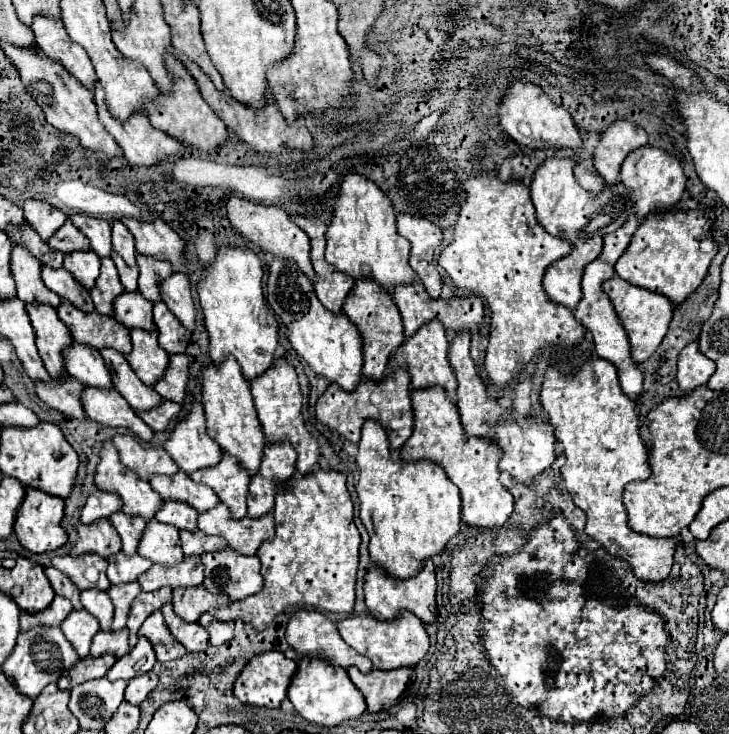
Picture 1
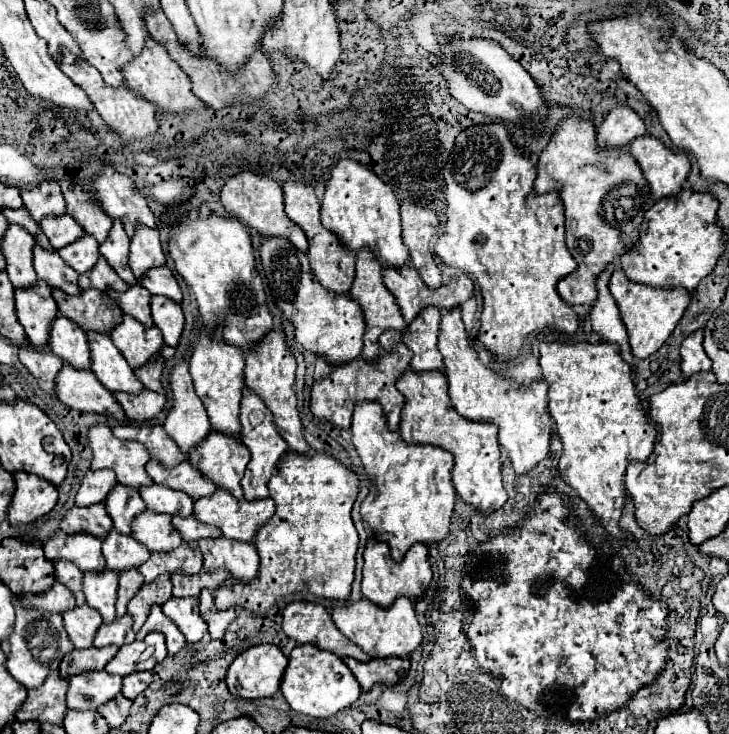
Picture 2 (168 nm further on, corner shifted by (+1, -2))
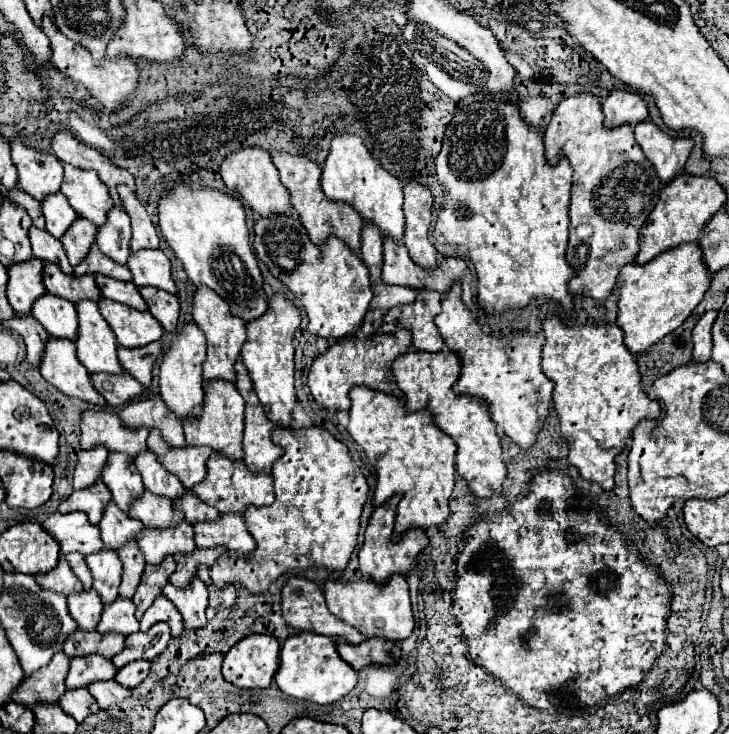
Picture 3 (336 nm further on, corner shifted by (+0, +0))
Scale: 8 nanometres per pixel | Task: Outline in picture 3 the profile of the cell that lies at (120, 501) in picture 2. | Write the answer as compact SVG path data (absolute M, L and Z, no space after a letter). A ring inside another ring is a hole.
M109 453L101 477L107 483L109 491L113 493L113 501L125 513L129 511L131 499L143 493L141 475L137 473L135 463L129 457L125 457L125 453Z

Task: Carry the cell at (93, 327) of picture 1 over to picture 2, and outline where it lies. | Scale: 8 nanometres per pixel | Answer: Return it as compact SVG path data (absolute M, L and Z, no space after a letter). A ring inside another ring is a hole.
M86 289L76 297L64 295L64 291L52 291L52 295L58 303L58 311L84 331L110 333L122 321L120 307L96 289Z

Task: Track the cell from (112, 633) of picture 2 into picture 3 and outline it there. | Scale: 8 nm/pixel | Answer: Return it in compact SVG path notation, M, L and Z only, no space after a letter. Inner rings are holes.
M117 597L113 603L105 605L101 621L97 625L97 631L99 633L115 631L115 633L121 633L121 635L135 633L135 631L139 631L139 621L135 619L133 613L135 613L133 601Z

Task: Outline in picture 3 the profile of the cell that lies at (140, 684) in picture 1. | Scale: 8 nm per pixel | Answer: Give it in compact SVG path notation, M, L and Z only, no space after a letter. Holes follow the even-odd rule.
M131 661L127 665L123 665L121 669L117 669L117 675L115 675L115 681L125 685L125 687L137 687L141 679L145 679L149 673L149 661Z

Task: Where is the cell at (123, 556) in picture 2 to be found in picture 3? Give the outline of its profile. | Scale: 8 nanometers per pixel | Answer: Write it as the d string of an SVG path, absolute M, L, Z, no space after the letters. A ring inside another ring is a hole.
M109 501L109 505L105 505L103 509L103 519L99 521L99 529L105 547L119 549L125 541L137 537L137 531L143 529L143 523L129 517L127 513L121 513L121 509L117 509L113 501Z

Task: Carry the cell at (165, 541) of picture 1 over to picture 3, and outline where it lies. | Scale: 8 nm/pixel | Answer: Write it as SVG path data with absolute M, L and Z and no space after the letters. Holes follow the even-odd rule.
M143 491L139 499L129 503L129 515L143 521L143 525L157 529L167 529L169 525L177 525L183 519L181 511L173 509L169 497L157 497L149 491Z

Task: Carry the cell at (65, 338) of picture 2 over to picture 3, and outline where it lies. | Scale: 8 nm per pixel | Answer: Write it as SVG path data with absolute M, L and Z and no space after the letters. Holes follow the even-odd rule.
M45 293L31 309L31 315L45 327L51 337L67 337L75 341L77 335L77 311L75 305L57 295Z

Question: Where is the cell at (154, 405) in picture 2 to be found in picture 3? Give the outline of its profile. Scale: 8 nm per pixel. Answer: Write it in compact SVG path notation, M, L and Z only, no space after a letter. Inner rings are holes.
M91 373L91 383L99 395L107 401L107 405L125 405L133 397L143 393L143 385L137 383L129 373L111 375L111 373Z

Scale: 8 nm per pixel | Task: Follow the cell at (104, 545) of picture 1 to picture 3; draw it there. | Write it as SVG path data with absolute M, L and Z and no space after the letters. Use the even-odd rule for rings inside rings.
M99 479L87 489L75 489L67 501L59 505L61 513L71 513L71 511L83 511L89 515L89 521L97 525L103 517L103 507L109 503L111 493L107 485Z

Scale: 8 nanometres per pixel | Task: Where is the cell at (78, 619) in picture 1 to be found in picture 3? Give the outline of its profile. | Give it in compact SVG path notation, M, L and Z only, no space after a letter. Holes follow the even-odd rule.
M95 589L81 591L81 593L71 593L67 597L69 613L77 621L81 629L95 629L97 621L101 619L101 597L95 593Z

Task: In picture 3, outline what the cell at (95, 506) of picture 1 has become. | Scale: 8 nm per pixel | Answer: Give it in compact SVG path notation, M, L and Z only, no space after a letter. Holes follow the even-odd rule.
M95 445L91 449L81 449L77 453L77 463L75 463L75 475L73 475L73 487L75 489L85 489L101 477L101 469L107 461L109 451L103 445Z

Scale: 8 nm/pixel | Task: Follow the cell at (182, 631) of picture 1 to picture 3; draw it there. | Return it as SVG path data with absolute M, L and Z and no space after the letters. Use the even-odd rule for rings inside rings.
M197 575L193 577L193 581L185 589L179 589L179 587L167 583L163 593L175 603L175 607L183 615L183 621L185 621L187 629L197 629L197 627L205 625L205 621L207 621L205 619L207 587Z

